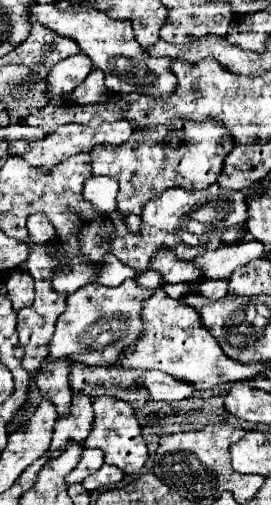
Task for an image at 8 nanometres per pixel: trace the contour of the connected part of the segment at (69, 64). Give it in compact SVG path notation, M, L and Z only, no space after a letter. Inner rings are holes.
M83 52L69 56L67 60L61 60L47 76L49 98L61 98L63 94L73 92L73 88L77 88L91 70L93 64L89 56L83 56Z

